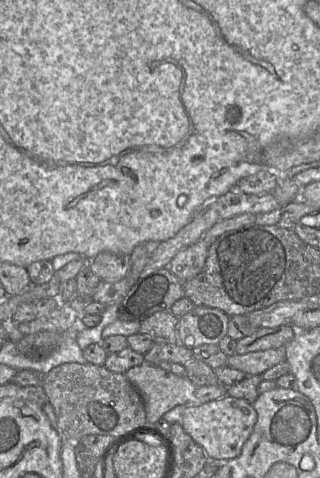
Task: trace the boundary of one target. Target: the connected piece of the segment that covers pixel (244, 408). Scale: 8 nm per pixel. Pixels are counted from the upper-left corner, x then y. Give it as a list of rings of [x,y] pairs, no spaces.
[[[228,394],[207,403],[186,405],[181,419],[185,432],[213,462],[226,462],[238,457],[256,422],[257,413],[253,405],[244,399],[234,398]]]

